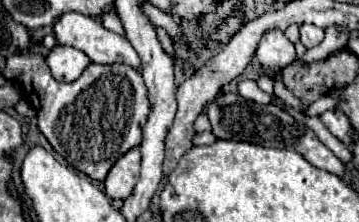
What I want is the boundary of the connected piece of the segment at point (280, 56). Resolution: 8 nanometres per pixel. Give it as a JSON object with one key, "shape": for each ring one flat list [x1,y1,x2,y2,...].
{"shape":[[269,31,261,37,257,53,257,61,265,71,277,71,291,65,295,57,293,43,283,35,283,31]]}

